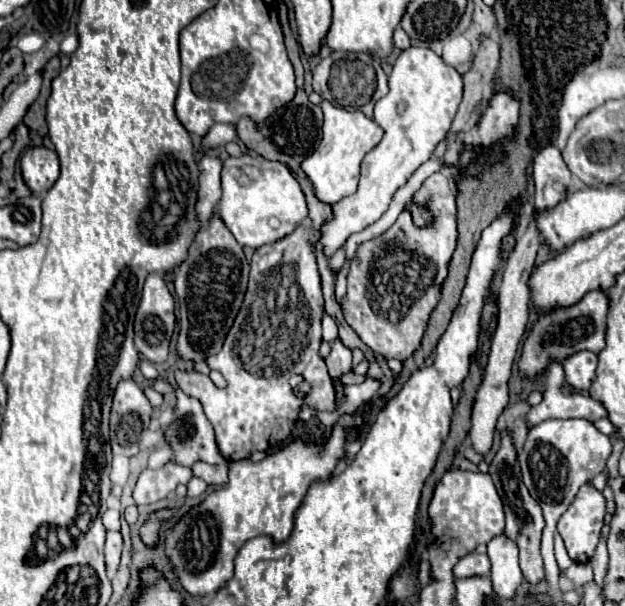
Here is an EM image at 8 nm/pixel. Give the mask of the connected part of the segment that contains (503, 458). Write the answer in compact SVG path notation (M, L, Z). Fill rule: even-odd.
M502 430L500 432L500 448L490 462L488 474L492 476L492 482L504 502L504 512L506 512L506 534L512 538L518 548L520 548L520 568L524 572L524 578L532 584L540 582L544 578L544 566L542 566L542 556L540 556L540 536L544 528L544 516L540 504L530 496L528 488L522 484L522 472L518 468L518 452L514 448L512 432Z

